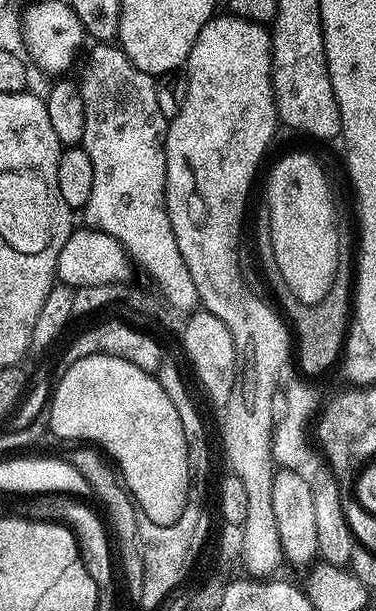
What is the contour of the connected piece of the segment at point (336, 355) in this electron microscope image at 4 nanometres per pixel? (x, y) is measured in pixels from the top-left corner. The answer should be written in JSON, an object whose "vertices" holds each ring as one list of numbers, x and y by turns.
{"vertices":[[262,222,255,228,255,248,259,251,259,260,263,263,263,272,279,299,278,307,285,313,290,327,293,329,293,352,299,356,299,368,307,376,319,376,327,372,331,367,340,363,345,352,347,340,347,315,353,312,353,268,347,262,340,262,337,266,337,274,333,278,333,286,325,298,316,304,306,304,297,299,285,286,285,278,281,278,281,270,277,270,277,258,273,254,273,242,271,241,270,223]]}

